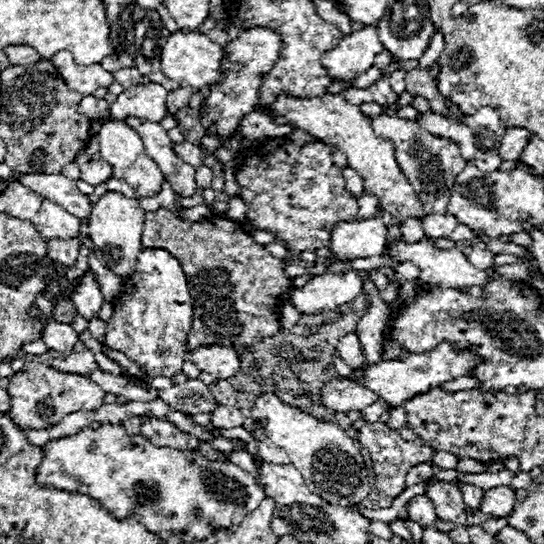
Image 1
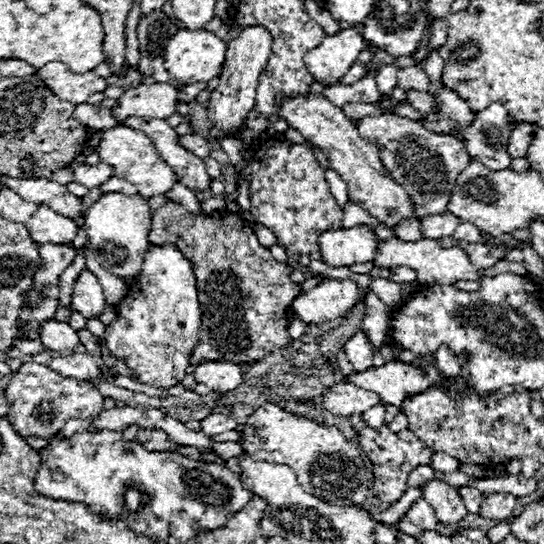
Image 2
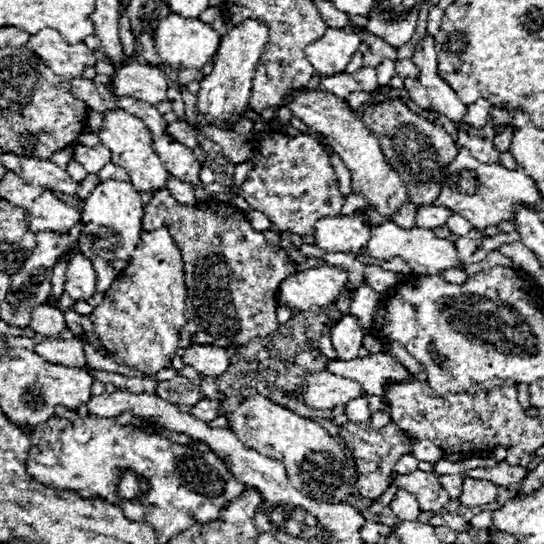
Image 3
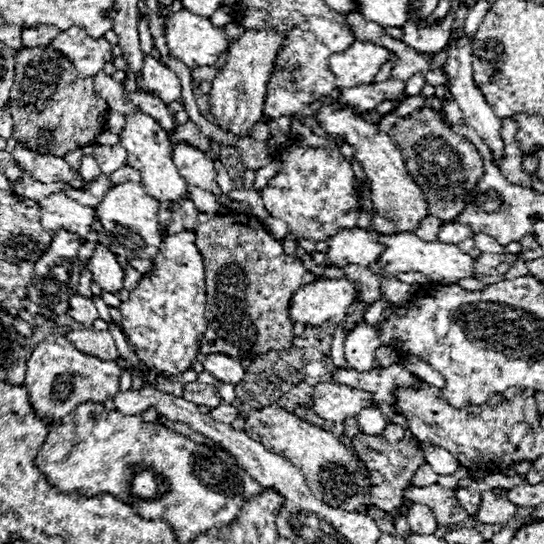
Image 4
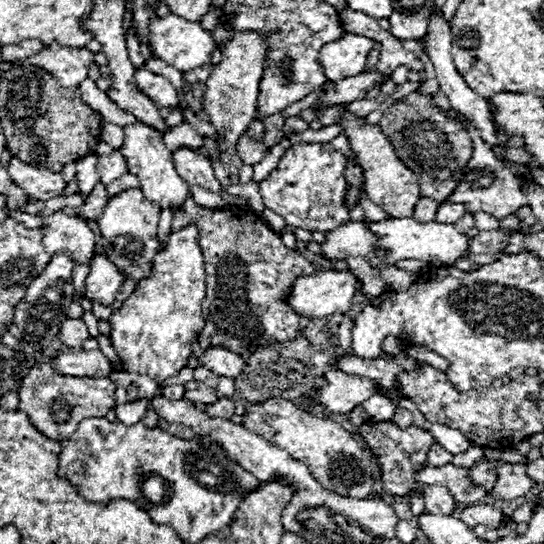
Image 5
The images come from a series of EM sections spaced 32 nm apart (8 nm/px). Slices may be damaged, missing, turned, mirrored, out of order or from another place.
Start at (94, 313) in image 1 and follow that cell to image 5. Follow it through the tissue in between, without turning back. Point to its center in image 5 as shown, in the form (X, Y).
(104, 281)

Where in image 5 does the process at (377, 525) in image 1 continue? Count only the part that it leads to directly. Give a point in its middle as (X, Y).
(405, 531)

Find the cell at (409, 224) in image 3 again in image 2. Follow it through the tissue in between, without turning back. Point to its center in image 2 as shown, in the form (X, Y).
(408, 230)

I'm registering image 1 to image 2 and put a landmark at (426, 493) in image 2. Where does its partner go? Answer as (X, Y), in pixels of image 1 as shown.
(425, 489)

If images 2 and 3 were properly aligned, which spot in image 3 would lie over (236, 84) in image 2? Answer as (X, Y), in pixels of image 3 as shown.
(231, 75)

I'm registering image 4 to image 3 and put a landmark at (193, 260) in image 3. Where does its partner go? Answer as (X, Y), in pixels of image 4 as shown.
(214, 268)

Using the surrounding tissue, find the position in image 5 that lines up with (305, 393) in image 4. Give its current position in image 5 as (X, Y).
(312, 383)

